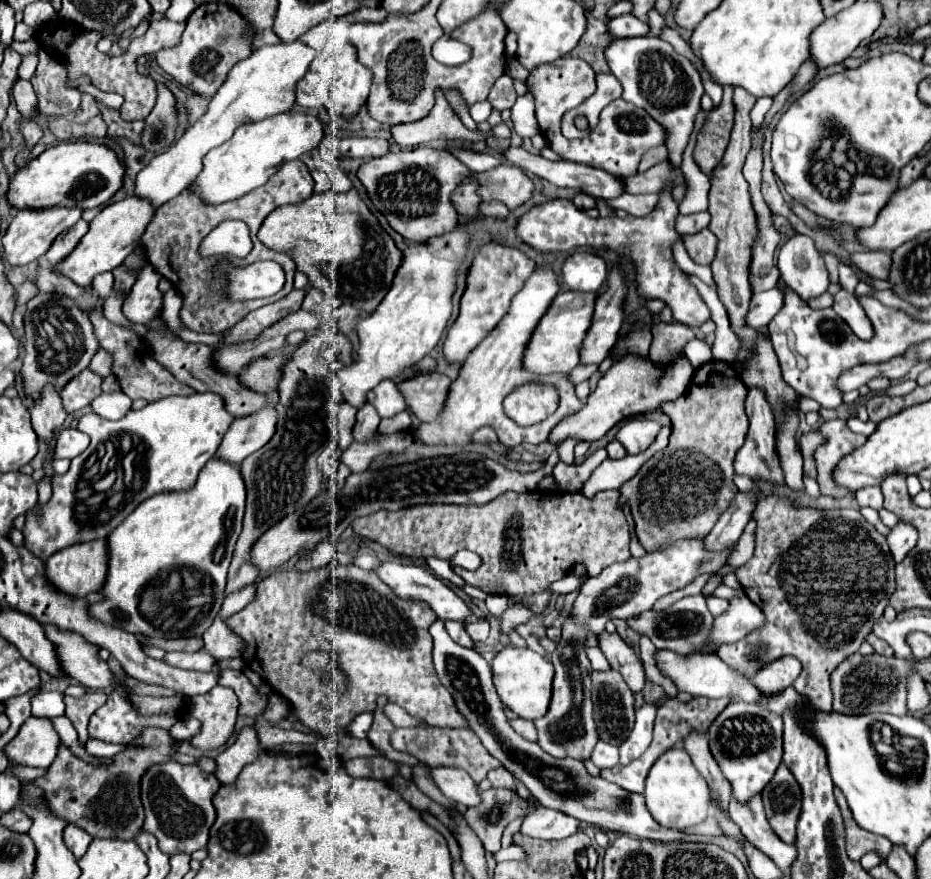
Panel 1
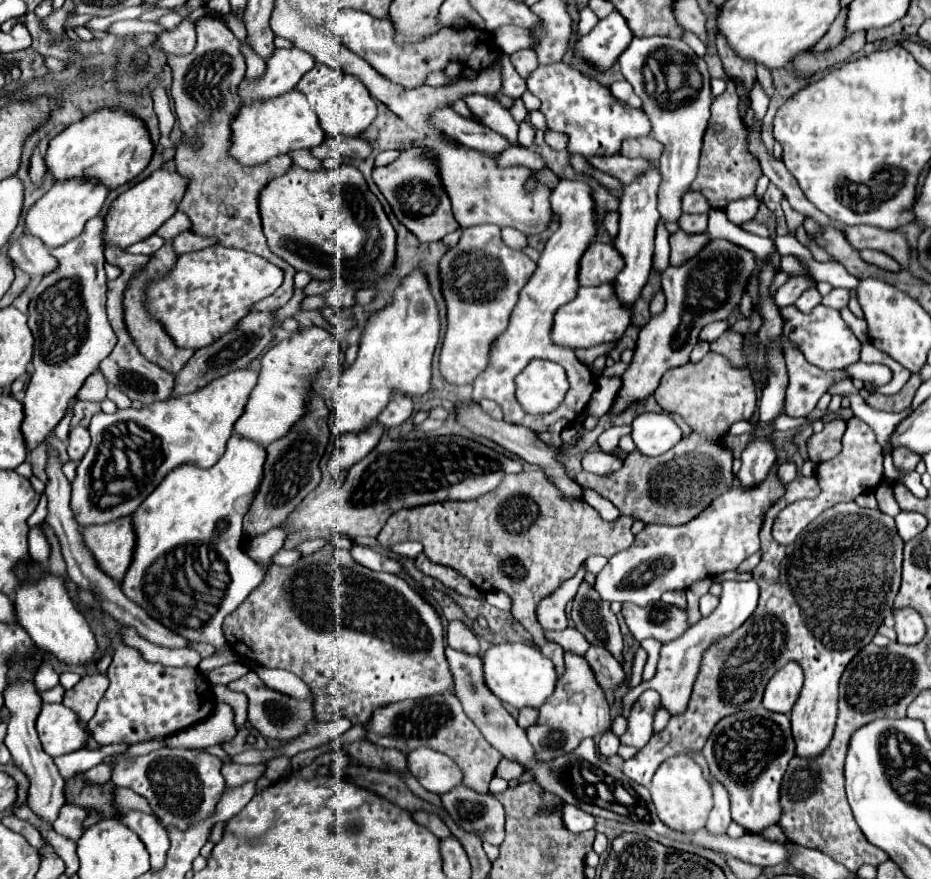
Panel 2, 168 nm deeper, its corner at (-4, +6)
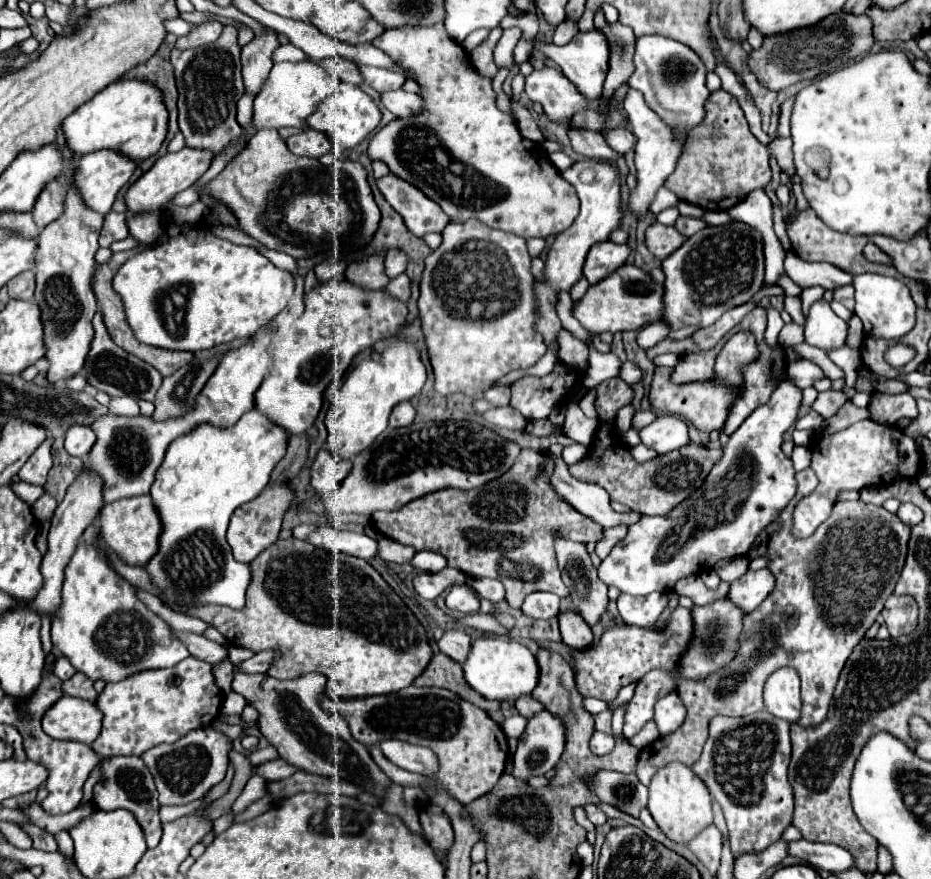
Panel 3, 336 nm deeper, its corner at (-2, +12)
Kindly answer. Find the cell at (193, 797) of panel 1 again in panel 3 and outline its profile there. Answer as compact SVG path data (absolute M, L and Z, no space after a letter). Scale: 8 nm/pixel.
M208 725L190 731L188 735L180 737L174 743L160 743L142 753L140 759L154 777L156 789L160 793L158 795L160 805L188 805L204 797L214 785L218 785L226 777L230 749L232 749L230 739Z

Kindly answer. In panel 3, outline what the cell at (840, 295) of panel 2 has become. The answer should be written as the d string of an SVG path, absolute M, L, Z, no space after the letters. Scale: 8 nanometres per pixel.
M842 285L834 289L834 301L842 303L844 307L848 307L850 311L854 309L854 287L852 285Z

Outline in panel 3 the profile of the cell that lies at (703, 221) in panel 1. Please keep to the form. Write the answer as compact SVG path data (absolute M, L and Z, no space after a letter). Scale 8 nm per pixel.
M678 217L676 227L678 227L678 231L680 231L682 235L690 237L690 235L694 235L696 231L704 229L704 227L706 227L706 221L704 221L704 219L694 219L694 217Z

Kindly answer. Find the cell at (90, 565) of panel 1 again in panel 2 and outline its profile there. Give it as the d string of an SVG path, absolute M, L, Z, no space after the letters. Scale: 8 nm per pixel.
M124 517L116 519L116 523L84 527L82 533L100 569L118 581L124 579L132 563L132 549L136 547L136 533L132 527L132 519Z

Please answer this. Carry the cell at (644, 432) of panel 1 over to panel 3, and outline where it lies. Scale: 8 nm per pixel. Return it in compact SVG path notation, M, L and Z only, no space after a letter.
M662 415L640 429L640 439L656 453L668 453L690 443L686 421L676 415Z

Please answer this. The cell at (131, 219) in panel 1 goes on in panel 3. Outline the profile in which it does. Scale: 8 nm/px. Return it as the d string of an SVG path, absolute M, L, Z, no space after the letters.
M184 147L178 153L166 153L164 157L160 157L150 171L146 171L136 183L132 183L124 195L126 207L130 215L138 215L138 213L146 213L146 211L164 211L168 207L168 203L184 189L188 189L190 185L194 185L210 167L212 163L212 153L210 151L200 151L200 149L190 149Z

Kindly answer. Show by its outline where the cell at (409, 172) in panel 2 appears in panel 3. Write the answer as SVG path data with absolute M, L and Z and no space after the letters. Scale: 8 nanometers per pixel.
M388 173L380 177L376 185L416 237L424 237L426 233L442 233L442 229L450 223L450 217L442 211L442 207L438 207L438 203L426 197L426 193L410 181Z

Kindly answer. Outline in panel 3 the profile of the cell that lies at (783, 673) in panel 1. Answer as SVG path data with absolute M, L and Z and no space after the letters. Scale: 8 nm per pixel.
M794 669L774 671L764 685L764 705L774 717L796 723L800 717L800 677Z

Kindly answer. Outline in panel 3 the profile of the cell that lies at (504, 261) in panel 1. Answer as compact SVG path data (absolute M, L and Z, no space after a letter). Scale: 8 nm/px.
M474 219L466 223L448 223L442 237L442 245L426 257L418 299L422 329L434 369L434 389L440 395L464 393L468 397L480 397L492 381L512 369L528 369L536 365L546 353L542 337L534 333L534 277L530 273L530 255L522 237L490 229Z

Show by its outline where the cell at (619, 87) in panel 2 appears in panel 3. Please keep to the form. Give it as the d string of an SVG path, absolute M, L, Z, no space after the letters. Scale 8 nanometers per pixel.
M628 89L626 99L624 99L624 109L628 113L628 119L632 123L632 133L636 135L636 153L634 153L634 165L636 165L636 187L630 191L628 197L628 209L636 219L642 219L650 213L650 205L658 193L658 189L664 185L668 175L674 171L676 161L680 157L682 145L678 141L670 141L670 129L666 129L666 123L646 105L642 93Z

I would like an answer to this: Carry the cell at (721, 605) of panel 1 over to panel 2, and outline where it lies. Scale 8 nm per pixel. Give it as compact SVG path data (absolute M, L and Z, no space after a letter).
M702 595L700 597L700 613L702 613L702 617L710 615L716 609L716 605L718 605L718 597L714 597L714 595Z

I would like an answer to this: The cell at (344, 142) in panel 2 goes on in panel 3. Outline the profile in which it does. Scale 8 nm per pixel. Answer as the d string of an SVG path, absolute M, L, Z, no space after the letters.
M306 129L300 135L290 137L286 143L288 143L288 149L300 157L316 157L318 159L332 151L332 141L326 139L324 133L314 131L314 129Z

